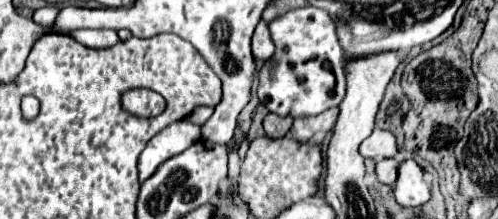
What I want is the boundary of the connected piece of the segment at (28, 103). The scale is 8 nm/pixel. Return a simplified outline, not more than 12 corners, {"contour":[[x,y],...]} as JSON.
{"contour":[[26,95],[22,99],[24,117],[38,115],[36,97]]}

